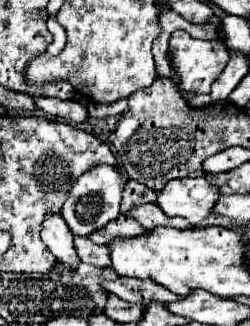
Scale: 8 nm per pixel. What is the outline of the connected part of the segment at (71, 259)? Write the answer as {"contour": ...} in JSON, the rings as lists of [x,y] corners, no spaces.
{"contour":[[[46,214],[42,222],[42,242],[48,246],[48,250],[56,256],[58,262],[68,264],[70,268],[76,268],[80,264],[80,258],[72,246],[74,234],[66,230],[66,222],[62,222],[60,214]]]}

